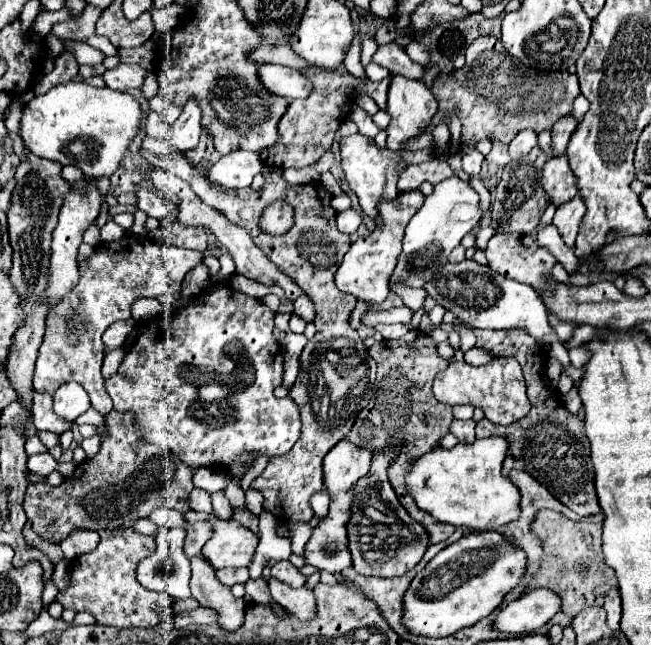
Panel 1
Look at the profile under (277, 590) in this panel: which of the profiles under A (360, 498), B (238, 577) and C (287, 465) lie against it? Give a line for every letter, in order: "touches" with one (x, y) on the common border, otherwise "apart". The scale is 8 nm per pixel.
A: apart
B: apart
C: apart

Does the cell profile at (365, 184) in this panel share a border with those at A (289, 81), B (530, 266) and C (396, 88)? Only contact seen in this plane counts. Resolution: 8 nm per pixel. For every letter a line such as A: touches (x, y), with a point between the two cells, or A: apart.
A: apart
B: apart
C: touches (393, 149)

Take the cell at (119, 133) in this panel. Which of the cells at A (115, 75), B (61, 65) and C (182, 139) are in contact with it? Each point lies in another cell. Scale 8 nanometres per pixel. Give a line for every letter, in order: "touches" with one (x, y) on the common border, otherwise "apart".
A: touches (115, 89)
B: touches (53, 87)
C: apart

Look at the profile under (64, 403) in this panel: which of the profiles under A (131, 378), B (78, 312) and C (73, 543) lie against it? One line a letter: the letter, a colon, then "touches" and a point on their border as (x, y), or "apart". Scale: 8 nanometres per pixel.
A: apart
B: touches (80, 385)
C: apart

